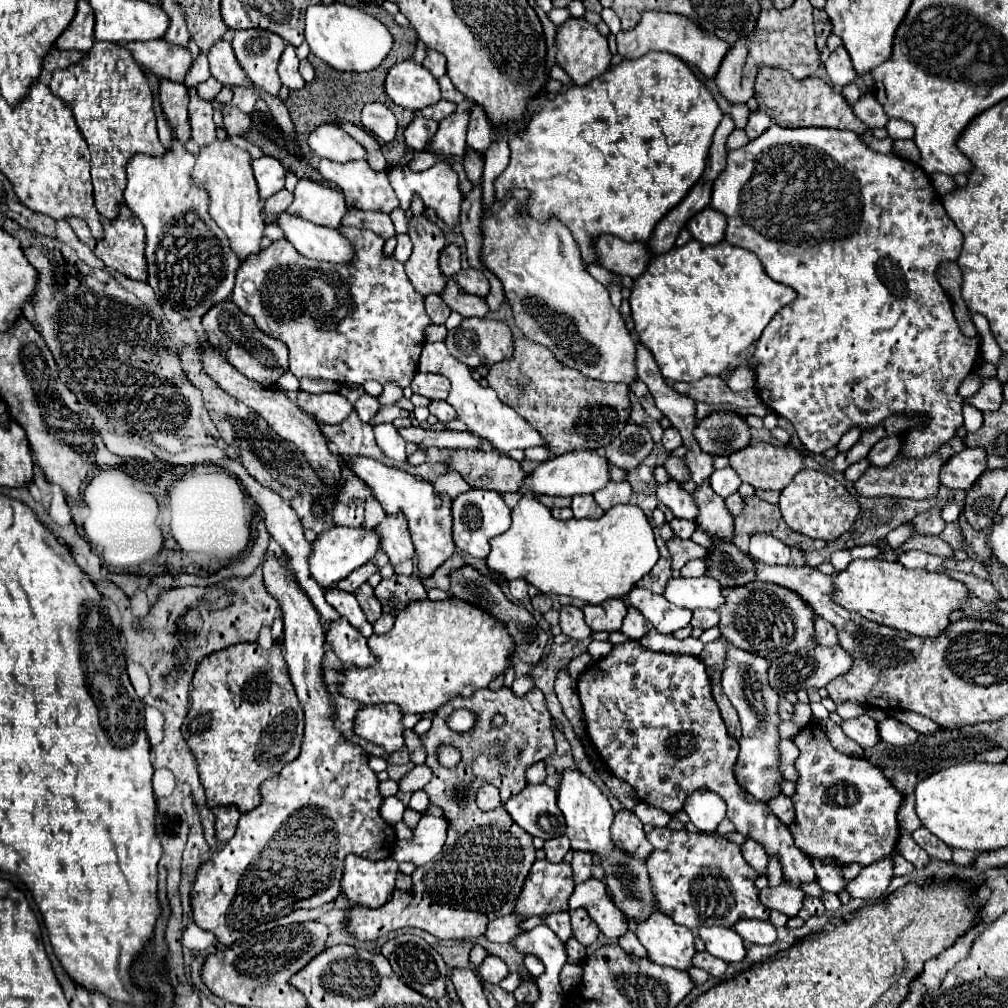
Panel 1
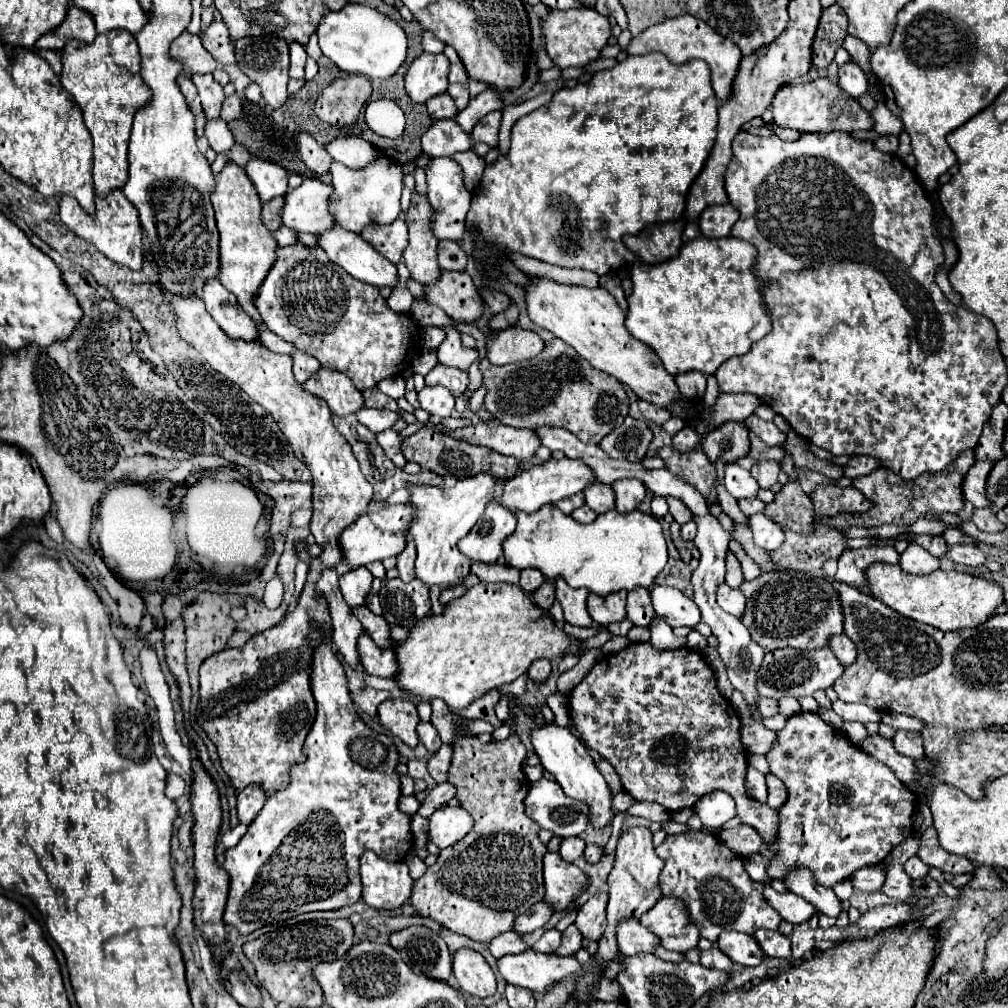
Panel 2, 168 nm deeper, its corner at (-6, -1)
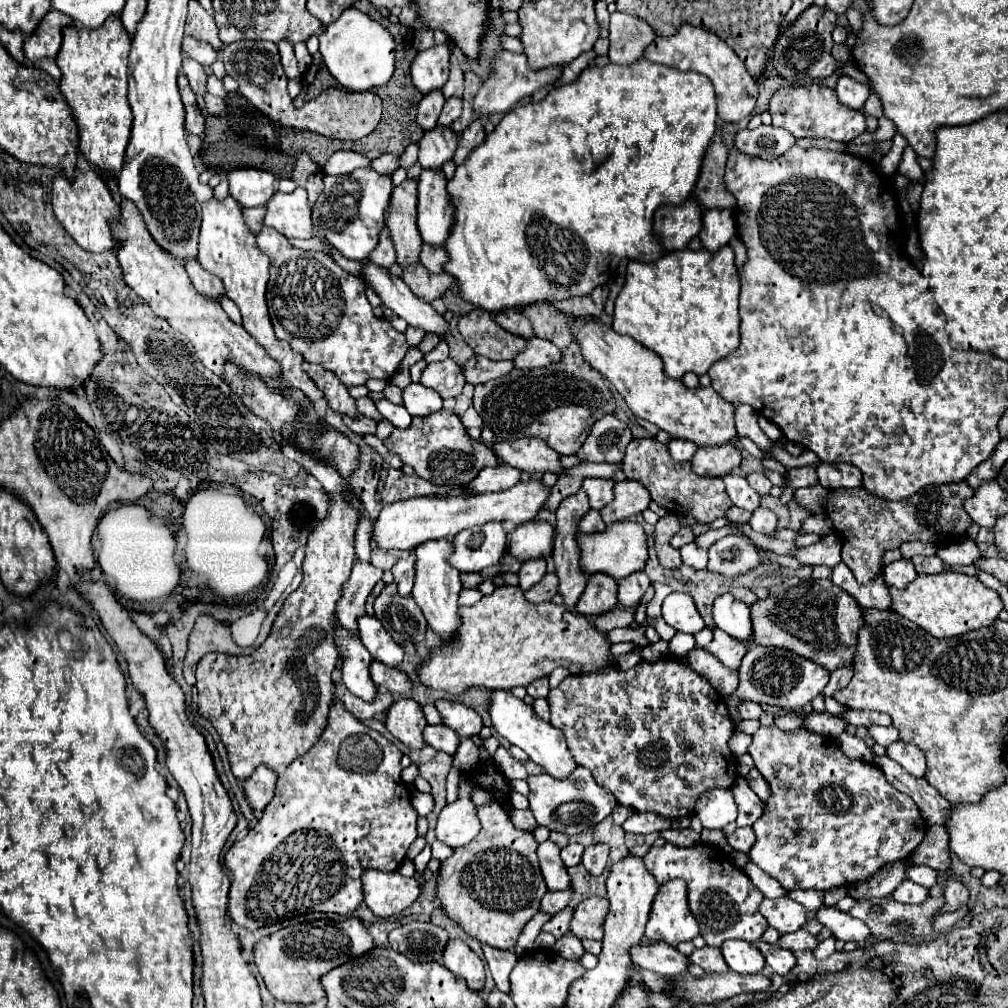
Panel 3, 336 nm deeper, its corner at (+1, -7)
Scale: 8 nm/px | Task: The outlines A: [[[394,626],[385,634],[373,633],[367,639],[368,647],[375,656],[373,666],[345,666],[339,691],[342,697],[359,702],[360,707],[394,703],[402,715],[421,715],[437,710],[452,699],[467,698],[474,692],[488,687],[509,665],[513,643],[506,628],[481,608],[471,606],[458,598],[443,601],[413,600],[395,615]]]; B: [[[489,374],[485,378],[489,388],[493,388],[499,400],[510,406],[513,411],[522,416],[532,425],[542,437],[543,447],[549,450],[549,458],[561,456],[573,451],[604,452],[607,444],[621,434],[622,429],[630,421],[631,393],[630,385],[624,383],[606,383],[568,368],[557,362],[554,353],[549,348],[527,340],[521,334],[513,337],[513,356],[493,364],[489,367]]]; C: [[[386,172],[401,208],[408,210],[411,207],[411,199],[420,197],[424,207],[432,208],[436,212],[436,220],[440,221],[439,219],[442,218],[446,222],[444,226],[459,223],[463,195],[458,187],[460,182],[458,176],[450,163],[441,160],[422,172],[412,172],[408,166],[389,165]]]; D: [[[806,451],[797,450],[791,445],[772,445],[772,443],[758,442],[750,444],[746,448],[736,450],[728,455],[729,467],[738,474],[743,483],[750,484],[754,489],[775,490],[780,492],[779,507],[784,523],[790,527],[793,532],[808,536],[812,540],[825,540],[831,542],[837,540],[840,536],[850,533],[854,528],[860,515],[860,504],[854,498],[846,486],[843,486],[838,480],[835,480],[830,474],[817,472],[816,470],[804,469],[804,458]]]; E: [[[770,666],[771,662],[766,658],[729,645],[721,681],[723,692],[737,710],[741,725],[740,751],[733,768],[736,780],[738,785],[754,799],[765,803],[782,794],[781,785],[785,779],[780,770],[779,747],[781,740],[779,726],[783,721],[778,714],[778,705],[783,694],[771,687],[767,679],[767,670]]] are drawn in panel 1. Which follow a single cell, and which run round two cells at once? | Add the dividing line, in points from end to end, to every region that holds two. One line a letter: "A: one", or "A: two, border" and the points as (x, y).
A: one
B: one
C: one
D: two, border (803, 469), (791, 480), (779, 491)
E: one

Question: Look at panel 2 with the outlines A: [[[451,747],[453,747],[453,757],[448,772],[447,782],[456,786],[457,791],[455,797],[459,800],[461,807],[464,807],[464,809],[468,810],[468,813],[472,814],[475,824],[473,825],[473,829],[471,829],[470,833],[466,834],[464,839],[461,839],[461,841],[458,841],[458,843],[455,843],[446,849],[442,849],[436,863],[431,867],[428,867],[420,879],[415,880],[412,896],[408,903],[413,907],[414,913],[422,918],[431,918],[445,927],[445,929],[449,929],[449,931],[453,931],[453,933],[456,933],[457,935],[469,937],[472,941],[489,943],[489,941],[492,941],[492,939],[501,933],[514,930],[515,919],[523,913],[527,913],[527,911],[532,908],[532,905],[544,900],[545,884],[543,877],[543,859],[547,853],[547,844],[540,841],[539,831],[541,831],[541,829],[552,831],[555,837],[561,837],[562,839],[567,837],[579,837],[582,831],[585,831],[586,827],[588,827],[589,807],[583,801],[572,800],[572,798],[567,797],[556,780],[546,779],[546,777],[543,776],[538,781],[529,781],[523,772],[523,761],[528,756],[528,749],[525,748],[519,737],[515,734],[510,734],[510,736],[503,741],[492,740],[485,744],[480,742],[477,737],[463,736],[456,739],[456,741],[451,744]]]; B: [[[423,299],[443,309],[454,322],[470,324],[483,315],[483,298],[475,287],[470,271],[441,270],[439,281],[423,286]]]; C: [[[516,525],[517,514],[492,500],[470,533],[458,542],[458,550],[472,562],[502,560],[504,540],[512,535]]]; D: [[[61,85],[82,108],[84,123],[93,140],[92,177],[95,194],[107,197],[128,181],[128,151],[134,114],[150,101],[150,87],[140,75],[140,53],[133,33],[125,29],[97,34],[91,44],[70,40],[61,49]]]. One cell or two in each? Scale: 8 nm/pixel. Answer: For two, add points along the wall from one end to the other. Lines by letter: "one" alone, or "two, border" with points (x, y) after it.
A: two, border (531, 782), (523, 801), (524, 812), (541, 828)
B: one
C: one
D: one

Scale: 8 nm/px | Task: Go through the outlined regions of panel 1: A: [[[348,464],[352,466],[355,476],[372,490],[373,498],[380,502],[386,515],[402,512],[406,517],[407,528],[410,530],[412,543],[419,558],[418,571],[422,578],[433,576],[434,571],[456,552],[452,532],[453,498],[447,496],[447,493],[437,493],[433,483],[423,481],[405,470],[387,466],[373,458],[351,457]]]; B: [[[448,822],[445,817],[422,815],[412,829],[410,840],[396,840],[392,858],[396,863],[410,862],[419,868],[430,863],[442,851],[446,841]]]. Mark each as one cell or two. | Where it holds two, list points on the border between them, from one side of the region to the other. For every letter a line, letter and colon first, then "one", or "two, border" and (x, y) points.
A: one
B: one

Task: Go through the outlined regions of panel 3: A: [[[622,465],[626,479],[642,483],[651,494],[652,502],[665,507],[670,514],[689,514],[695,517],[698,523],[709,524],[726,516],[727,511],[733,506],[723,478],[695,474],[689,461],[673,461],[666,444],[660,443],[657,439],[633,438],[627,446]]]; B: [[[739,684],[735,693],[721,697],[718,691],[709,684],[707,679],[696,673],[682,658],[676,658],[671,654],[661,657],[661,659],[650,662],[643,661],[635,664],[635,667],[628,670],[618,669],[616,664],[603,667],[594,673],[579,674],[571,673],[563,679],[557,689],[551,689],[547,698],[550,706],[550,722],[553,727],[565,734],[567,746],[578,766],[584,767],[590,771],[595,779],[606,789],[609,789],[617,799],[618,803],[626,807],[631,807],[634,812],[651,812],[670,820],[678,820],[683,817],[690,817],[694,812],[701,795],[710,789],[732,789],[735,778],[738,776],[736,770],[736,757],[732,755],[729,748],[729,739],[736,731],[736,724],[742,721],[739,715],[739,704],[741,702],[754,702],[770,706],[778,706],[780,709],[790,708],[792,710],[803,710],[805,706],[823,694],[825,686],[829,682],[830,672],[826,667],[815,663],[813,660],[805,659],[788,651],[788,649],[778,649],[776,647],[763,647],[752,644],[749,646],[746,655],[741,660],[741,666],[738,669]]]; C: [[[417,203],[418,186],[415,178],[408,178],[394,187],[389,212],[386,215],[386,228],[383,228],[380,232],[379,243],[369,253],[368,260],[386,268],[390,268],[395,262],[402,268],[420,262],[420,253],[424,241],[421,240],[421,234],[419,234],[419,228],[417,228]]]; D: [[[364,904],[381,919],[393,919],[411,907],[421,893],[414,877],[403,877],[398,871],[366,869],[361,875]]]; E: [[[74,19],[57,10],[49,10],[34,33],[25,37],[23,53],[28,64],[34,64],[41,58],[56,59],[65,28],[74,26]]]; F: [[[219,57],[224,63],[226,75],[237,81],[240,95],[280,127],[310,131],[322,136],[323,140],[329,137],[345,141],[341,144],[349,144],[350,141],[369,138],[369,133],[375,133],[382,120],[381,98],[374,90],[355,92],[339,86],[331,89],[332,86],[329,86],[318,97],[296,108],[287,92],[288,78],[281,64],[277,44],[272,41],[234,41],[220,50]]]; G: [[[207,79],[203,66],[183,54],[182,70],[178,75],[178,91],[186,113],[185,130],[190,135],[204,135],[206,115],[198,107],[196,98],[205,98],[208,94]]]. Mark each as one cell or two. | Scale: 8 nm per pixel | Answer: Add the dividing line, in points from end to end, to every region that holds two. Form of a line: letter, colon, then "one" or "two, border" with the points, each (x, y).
A: one
B: two, border (723, 697), (727, 715), (735, 724)
C: two, border (387, 228), (395, 251), (396, 261)
D: one
E: one
F: one
G: two, border (182, 69), (188, 85), (196, 97)

